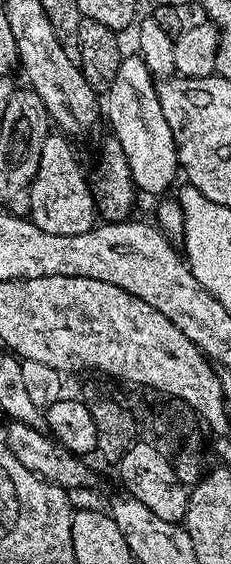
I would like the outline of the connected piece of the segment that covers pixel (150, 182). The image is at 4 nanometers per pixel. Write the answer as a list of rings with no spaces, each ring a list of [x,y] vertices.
[[[140,55],[122,56],[119,63],[119,75],[115,75],[115,83],[111,83],[107,94],[107,121],[113,124],[112,136],[123,147],[133,184],[143,194],[164,194],[164,189],[179,177],[177,164],[177,144],[171,135],[171,127],[167,127],[167,119],[163,119],[163,107],[159,107],[155,78],[150,73],[147,63],[143,63]]]

